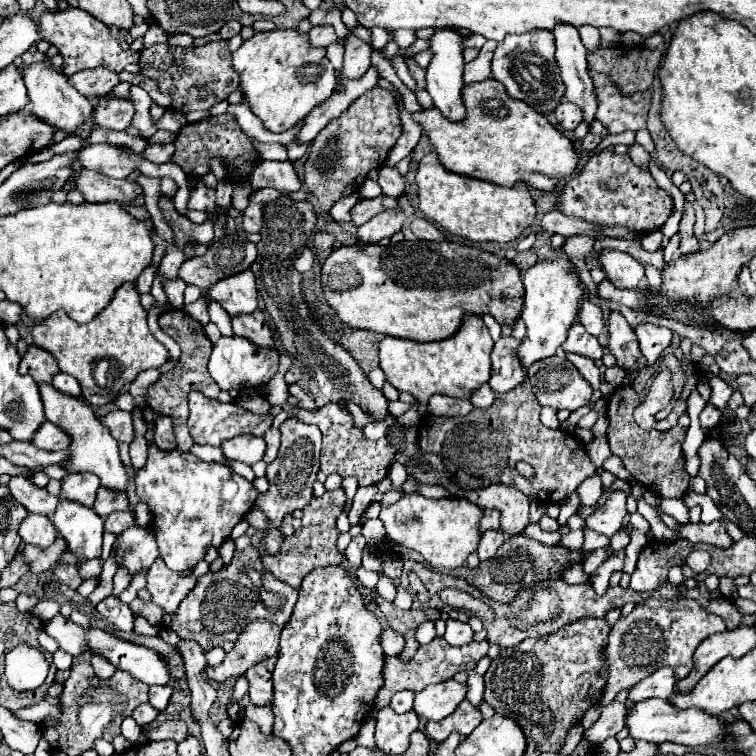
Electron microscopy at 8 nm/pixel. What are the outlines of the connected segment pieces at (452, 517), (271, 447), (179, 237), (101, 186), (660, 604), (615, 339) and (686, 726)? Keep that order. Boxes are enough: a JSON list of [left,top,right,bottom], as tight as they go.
[[380,494,482,568],[262,428,280,464],[158,196,212,248],[70,170,142,202],[600,598,726,706],[608,312,640,370],[624,698,724,746]]

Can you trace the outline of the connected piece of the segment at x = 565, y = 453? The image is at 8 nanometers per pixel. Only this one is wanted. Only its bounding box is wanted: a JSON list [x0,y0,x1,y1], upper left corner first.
[418,382,596,504]

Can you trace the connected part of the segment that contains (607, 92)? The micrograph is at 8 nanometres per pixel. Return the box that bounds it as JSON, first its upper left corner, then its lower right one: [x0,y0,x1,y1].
[592,74,650,134]

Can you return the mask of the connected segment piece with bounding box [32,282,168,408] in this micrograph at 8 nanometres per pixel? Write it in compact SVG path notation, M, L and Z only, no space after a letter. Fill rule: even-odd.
M128 282L116 288L110 304L88 324L76 324L64 314L52 314L52 318L46 318L32 328L32 338L36 346L56 358L62 372L80 382L82 398L94 408L112 402L122 392L128 392L128 386L138 372L162 366L168 360L168 350L150 334L146 326L146 310L140 306L140 294ZM100 362L102 386L94 376Z

